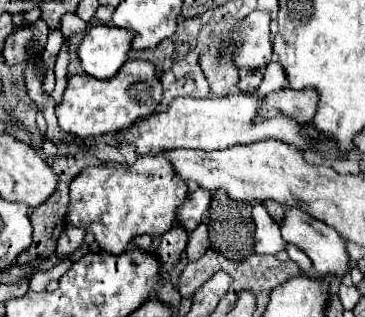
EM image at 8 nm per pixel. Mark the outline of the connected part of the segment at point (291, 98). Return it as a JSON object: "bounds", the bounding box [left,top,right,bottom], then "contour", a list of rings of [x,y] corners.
{"bounds":[261,89,319,125],"contour":[[[283,89],[267,95],[265,105],[261,109],[261,117],[273,117],[273,113],[287,113],[295,117],[301,125],[309,125],[315,117],[319,103],[317,89]]]}

